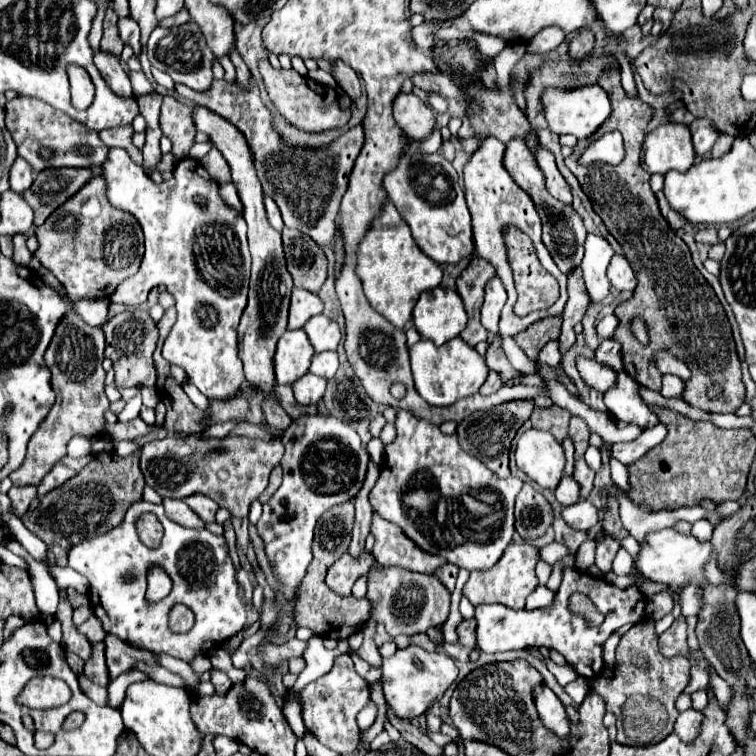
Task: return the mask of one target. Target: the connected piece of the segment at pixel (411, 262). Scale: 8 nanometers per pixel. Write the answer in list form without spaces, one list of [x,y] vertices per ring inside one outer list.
[[[387,201],[381,217],[373,221],[369,233],[359,243],[357,277],[363,283],[365,297],[369,299],[371,307],[395,327],[403,327],[411,319],[419,295],[425,289],[439,287],[441,267],[413,243],[407,221],[403,221],[395,205]]]

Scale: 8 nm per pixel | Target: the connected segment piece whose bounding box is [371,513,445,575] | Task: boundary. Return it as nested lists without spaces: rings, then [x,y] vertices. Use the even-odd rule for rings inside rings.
[[[377,513],[373,515],[371,533],[375,537],[373,557],[383,567],[393,565],[393,567],[411,569],[411,571],[417,571],[417,573],[435,575],[435,571],[445,565],[443,557],[429,555],[427,551],[419,549],[417,543],[407,539],[407,535],[403,533],[401,527],[379,517]]]

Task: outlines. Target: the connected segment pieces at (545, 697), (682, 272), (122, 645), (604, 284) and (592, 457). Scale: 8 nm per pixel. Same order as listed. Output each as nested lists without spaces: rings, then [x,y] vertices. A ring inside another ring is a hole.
[[[545,684],[534,689],[533,697],[537,703],[537,711],[543,719],[543,725],[551,727],[559,737],[565,737],[569,731],[569,720],[559,698]]]
[[[607,67],[597,81],[609,95],[613,103],[611,119],[593,135],[599,139],[607,131],[621,131],[625,141],[625,159],[621,165],[579,165],[579,157],[589,145],[589,139],[583,139],[575,145],[573,155],[565,159],[569,171],[579,179],[585,195],[589,197],[593,211],[601,217],[609,233],[623,247],[627,261],[631,263],[637,275],[637,287],[631,299],[617,305],[615,315],[621,325],[615,333],[615,339],[621,343],[623,351],[623,367],[625,373],[631,375],[641,387],[661,391],[663,375],[657,371],[653,357],[659,351],[671,351],[679,361],[691,367],[691,377],[685,383],[683,401],[691,407],[697,407],[707,413],[735,413],[737,407],[745,401],[745,385],[741,381],[741,367],[737,365],[735,341],[731,335],[731,325],[727,315],[711,289],[705,277],[695,269],[691,261],[689,247],[683,239],[669,227],[669,223],[659,213],[659,205],[655,193],[649,187],[649,173],[641,167],[641,143],[647,133],[647,125],[653,119],[653,111],[647,103],[639,99],[639,95],[631,97],[621,87],[621,67]],[[643,317],[649,325],[649,345],[643,347],[635,343],[629,333],[629,319]],[[717,385],[721,395],[711,399],[707,397],[707,389]]]
[[[115,635],[105,637],[105,655],[107,655],[107,669],[109,669],[111,679],[115,679],[117,675],[121,675],[125,671],[131,671],[137,663],[145,663],[151,667],[159,665],[155,653],[135,649]]]
[[[587,235],[585,255],[581,261],[581,273],[583,273],[583,281],[593,303],[599,303],[609,295],[611,283],[605,275],[605,269],[613,253],[615,253],[613,247],[603,237]]]
[[[589,445],[589,449],[585,451],[585,461],[587,465],[593,469],[593,471],[599,471],[601,469],[601,453]]]

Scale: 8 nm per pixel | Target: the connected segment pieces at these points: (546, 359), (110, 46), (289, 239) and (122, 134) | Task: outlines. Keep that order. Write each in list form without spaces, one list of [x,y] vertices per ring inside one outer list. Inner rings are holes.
[[[551,341],[547,343],[541,351],[539,351],[539,357],[537,362],[539,364],[546,364],[551,367],[557,367],[562,363],[563,356],[559,355],[559,347],[557,347],[557,341]]]
[[[109,5],[109,9],[107,9],[103,27],[105,27],[105,31],[103,31],[103,39],[101,39],[101,51],[107,51],[107,53],[117,55],[117,59],[119,59],[123,71],[129,75],[129,67],[127,67],[127,63],[121,61],[123,41],[121,41],[121,37],[119,37],[119,33],[117,33],[117,15],[115,15],[115,11],[113,11],[111,5]]]
[[[283,229],[283,247],[295,287],[317,293],[327,279],[327,259],[321,247],[295,229]]]
[[[127,125],[127,127],[115,127],[115,129],[107,129],[107,131],[101,131],[99,133],[101,141],[109,147],[121,147],[129,153],[129,157],[137,163],[137,165],[143,165],[143,159],[141,159],[141,151],[133,145],[133,127]]]

